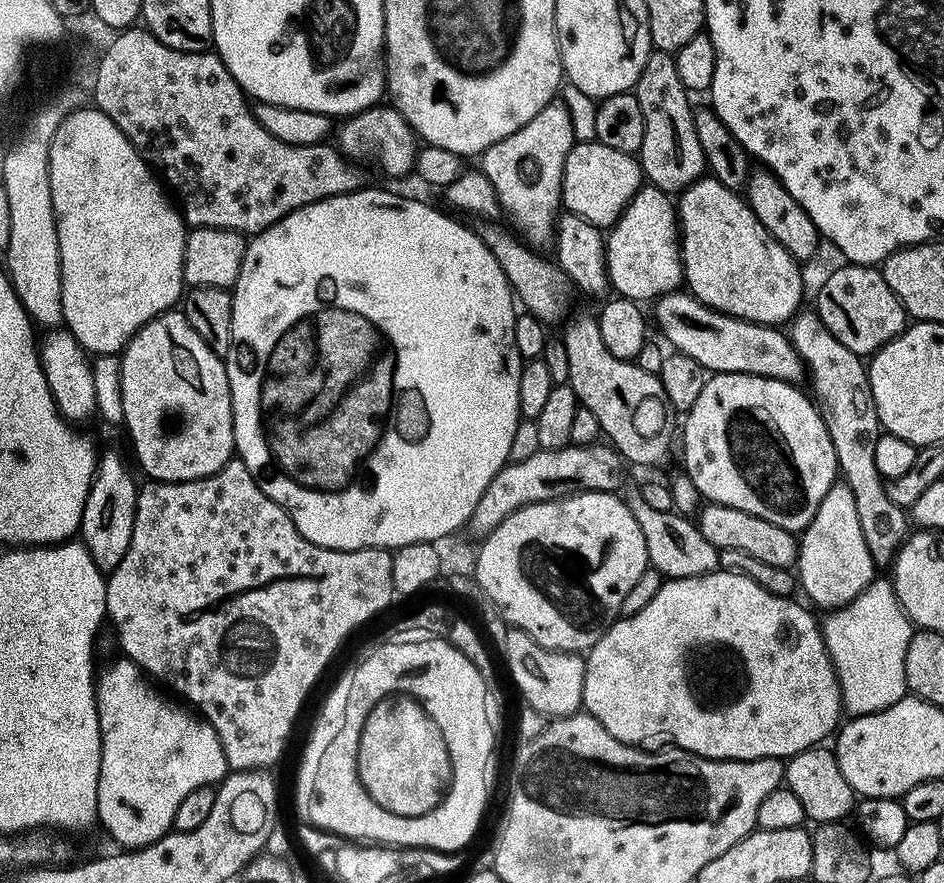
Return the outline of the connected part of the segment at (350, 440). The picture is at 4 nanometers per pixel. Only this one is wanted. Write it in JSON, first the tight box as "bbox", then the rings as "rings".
{"bbox":[248,304,400,496],"rings":[[[320,304],[304,316],[296,316],[272,340],[264,368],[260,368],[260,384],[256,384],[256,428],[260,428],[260,444],[264,444],[264,468],[248,469],[258,486],[262,487],[264,480],[288,480],[288,484],[296,484],[300,492],[312,492],[312,496],[344,496],[352,488],[368,488],[372,456],[380,452],[380,444],[392,432],[396,412],[400,412],[396,372],[400,372],[396,340],[372,316],[344,308],[344,304]]]}

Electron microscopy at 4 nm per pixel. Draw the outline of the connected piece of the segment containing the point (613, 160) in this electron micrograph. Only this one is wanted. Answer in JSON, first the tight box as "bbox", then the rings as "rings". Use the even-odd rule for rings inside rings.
{"bbox":[562,142,642,230],"rings":[[[577,142],[566,158],[562,204],[567,211],[586,218],[586,222],[604,230],[615,224],[641,186],[642,169],[633,153],[610,150],[610,146],[595,142]]]}

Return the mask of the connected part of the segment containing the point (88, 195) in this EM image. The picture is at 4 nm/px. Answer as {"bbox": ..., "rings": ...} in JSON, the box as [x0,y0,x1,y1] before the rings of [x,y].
{"bbox":[48,106,186,356],"rings":[[[85,106],[79,108],[77,112],[70,113],[62,122],[62,126],[58,126],[48,153],[50,154],[48,163],[50,194],[56,215],[58,246],[60,247],[63,323],[68,331],[74,334],[74,338],[82,345],[85,352],[96,356],[110,356],[119,353],[143,324],[177,307],[186,288],[184,283],[184,238],[186,235],[184,217],[174,207],[173,201],[171,199],[168,201],[164,197],[165,189],[161,181],[154,175],[153,169],[145,164],[139,152],[136,151],[136,147],[124,137],[122,130],[118,130],[118,126],[114,126],[112,119],[95,106]]]}

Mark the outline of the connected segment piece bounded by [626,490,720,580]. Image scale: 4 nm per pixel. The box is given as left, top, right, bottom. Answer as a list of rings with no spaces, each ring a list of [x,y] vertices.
[[[632,490],[626,496],[628,509],[634,514],[634,522],[638,522],[638,530],[642,530],[642,538],[646,538],[646,554],[649,565],[669,580],[678,578],[694,578],[705,576],[720,568],[720,554],[706,538],[702,538],[702,530],[689,517],[679,512],[659,512],[653,510],[649,503],[644,502],[639,491]]]

